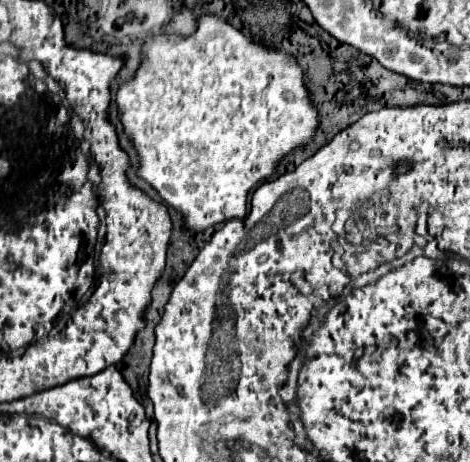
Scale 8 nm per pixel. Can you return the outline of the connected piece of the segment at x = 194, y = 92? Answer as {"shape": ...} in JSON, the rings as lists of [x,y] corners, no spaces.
{"shape":[[[217,16],[199,18],[199,28],[189,38],[181,38],[181,36],[175,36],[175,34],[171,34],[171,36],[157,34],[153,38],[147,38],[145,46],[143,46],[143,56],[141,56],[141,68],[137,70],[137,74],[131,82],[119,86],[117,106],[119,106],[119,112],[121,112],[125,132],[129,132],[131,140],[135,142],[135,148],[139,152],[139,158],[141,158],[141,166],[137,170],[139,176],[145,178],[155,190],[159,190],[159,196],[167,204],[171,204],[173,208],[183,212],[187,228],[199,230],[199,232],[217,224],[217,222],[225,222],[225,220],[231,220],[231,218],[243,218],[245,216],[247,192],[255,184],[259,184],[263,178],[269,178],[273,174],[277,162],[285,154],[289,154],[297,146],[303,146],[303,144],[311,142],[311,138],[317,130],[317,110],[313,108],[313,104],[309,100],[309,92],[303,88],[303,70],[297,66],[295,58],[287,56],[285,52],[267,50],[267,48],[255,44],[251,38],[243,36],[239,30],[235,30],[231,24],[223,22]]]}

